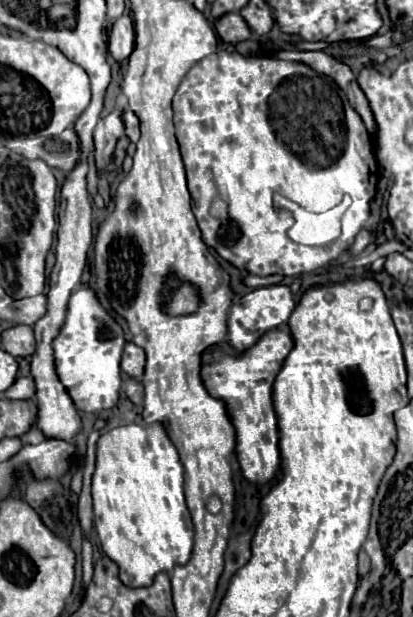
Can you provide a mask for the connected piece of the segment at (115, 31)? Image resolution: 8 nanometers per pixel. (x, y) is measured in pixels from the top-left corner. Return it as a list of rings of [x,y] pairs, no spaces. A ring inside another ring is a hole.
[[[129,16],[117,18],[109,34],[109,54],[113,56],[113,60],[123,62],[133,52],[133,44],[135,44],[135,32],[131,18]]]

